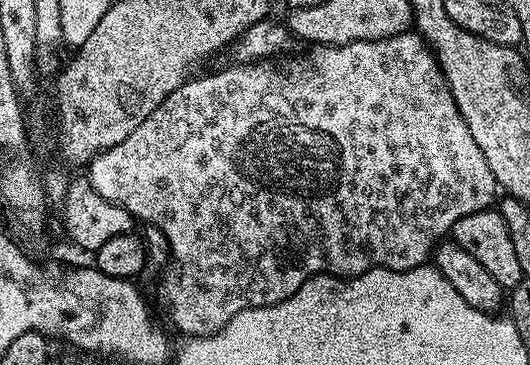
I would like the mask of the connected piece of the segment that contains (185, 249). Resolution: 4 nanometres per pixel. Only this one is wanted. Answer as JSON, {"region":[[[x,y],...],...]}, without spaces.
{"region":[[[409,31],[407,33],[399,33],[393,37],[387,37],[386,39],[378,39],[377,41],[355,41],[345,45],[314,45],[307,51],[309,53],[304,53],[301,57],[294,58],[289,65],[234,63],[230,69],[222,69],[218,73],[208,73],[205,77],[194,78],[195,76],[193,76],[184,85],[178,87],[159,107],[154,111],[150,111],[150,115],[146,115],[146,119],[127,139],[122,139],[122,143],[110,147],[105,153],[97,154],[87,166],[86,180],[90,182],[94,192],[100,195],[102,199],[106,199],[110,203],[125,209],[137,222],[145,221],[143,223],[145,226],[157,230],[160,236],[168,240],[171,260],[173,257],[180,264],[180,270],[169,275],[168,290],[165,291],[164,297],[168,300],[169,319],[185,333],[183,335],[185,338],[213,337],[214,334],[220,332],[222,327],[226,327],[226,323],[230,323],[230,319],[234,319],[234,315],[238,315],[238,311],[246,311],[254,307],[278,303],[282,299],[294,295],[294,291],[298,291],[298,287],[302,287],[302,283],[306,283],[306,279],[315,277],[318,273],[331,273],[333,277],[347,277],[351,279],[368,269],[377,267],[382,269],[416,269],[429,260],[430,254],[441,241],[449,236],[454,223],[458,223],[458,219],[466,219],[466,215],[474,215],[474,211],[491,209],[497,200],[498,186],[494,175],[490,171],[490,163],[486,163],[486,155],[482,155],[478,143],[474,143],[474,135],[470,135],[470,127],[466,127],[466,119],[462,119],[462,115],[454,103],[454,95],[450,95],[450,87],[446,83],[440,64],[436,61],[436,56],[428,48],[427,41],[419,33]]]}

